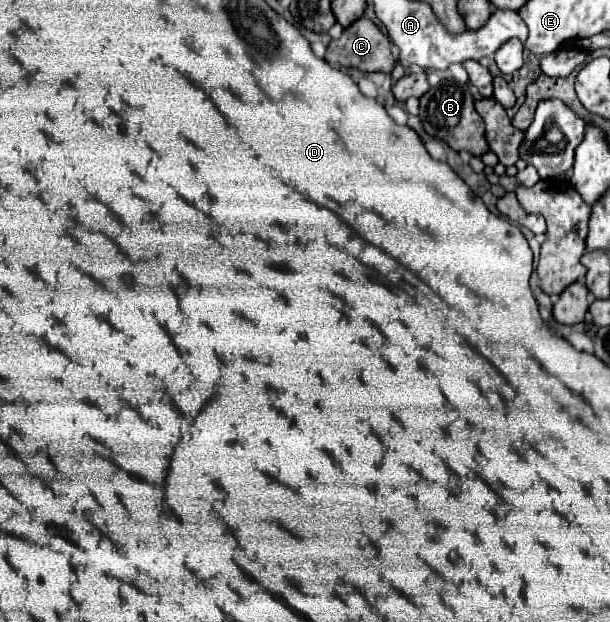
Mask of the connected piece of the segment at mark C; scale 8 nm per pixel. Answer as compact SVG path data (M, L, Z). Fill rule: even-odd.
M365 16L345 28L341 38L327 46L325 60L361 72L383 74L391 74L397 62L391 54L391 40Z

